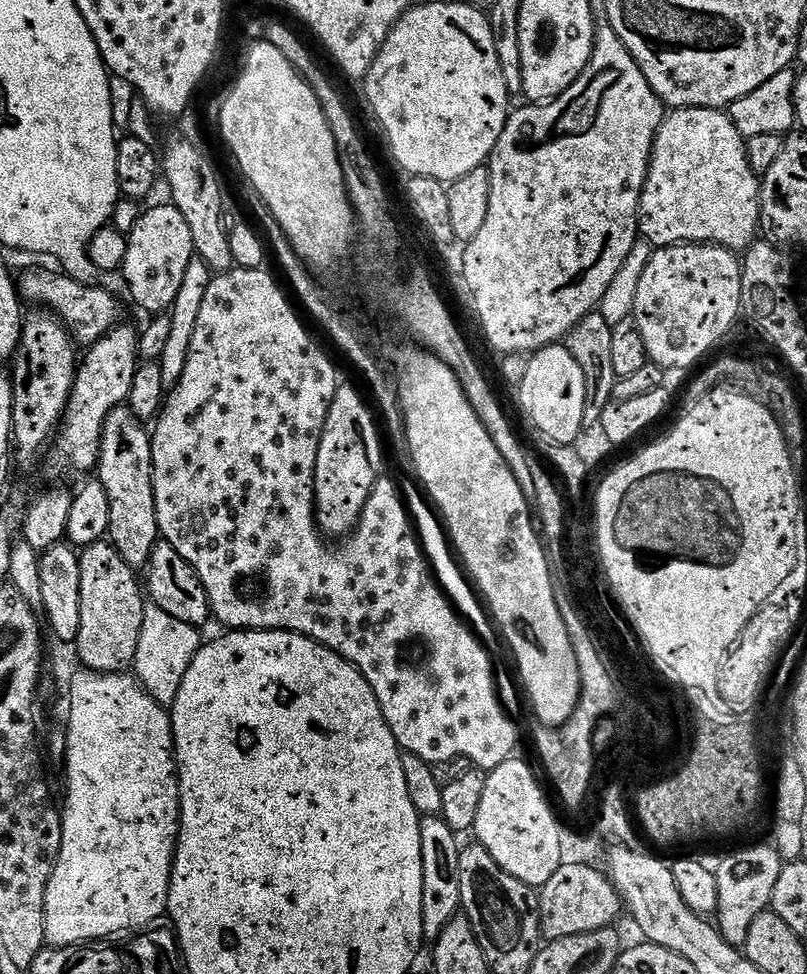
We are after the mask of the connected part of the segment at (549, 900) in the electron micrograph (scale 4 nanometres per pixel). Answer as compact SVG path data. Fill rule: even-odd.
M566 864L557 865L541 888L539 889L536 900L537 913L540 912L540 926L546 939L551 942L570 935L580 935L605 931L604 928L613 927L621 917L624 910L624 904L617 892L614 890L612 880L604 873L598 872L597 867L584 864Z

